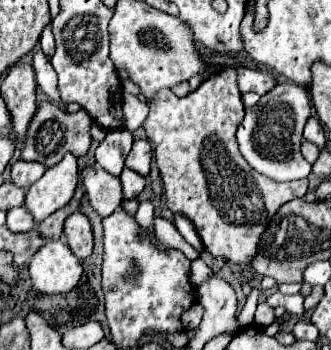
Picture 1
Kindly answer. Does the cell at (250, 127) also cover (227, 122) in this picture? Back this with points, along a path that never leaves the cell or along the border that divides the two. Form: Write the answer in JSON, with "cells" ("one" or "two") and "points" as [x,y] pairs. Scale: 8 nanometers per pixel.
{"cells":"two","points":[[246,109],[243,122],[237,128],[236,139],[239,150],[243,158],[249,163],[249,166],[277,182],[290,182],[291,180],[308,178]]}

